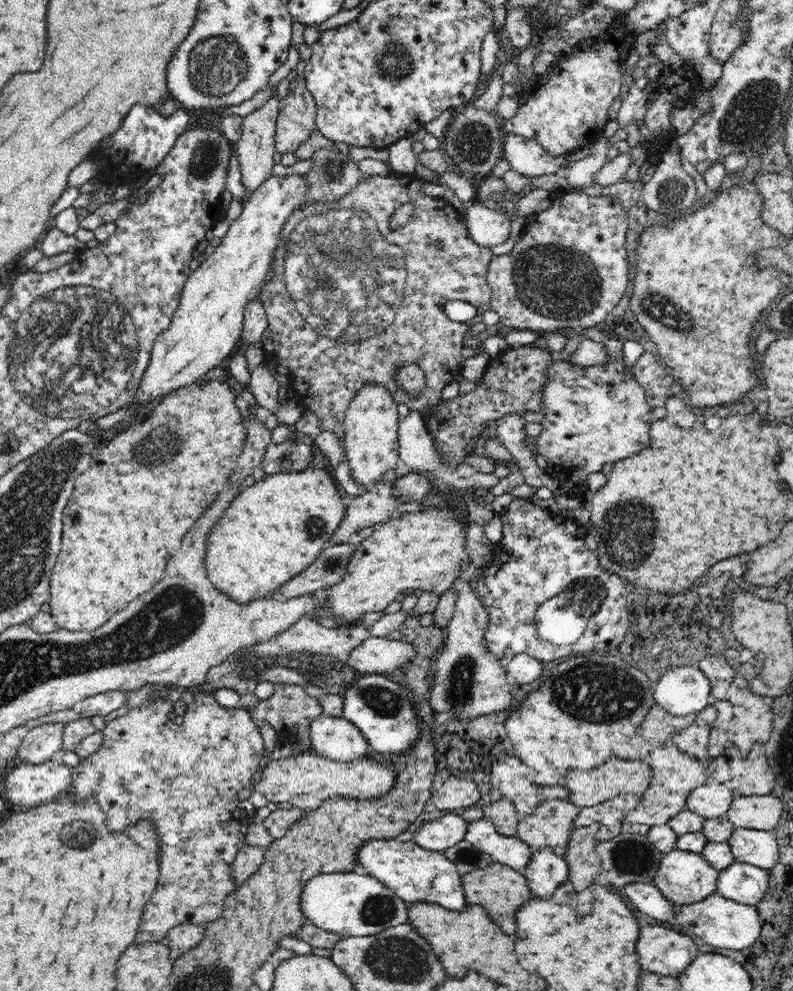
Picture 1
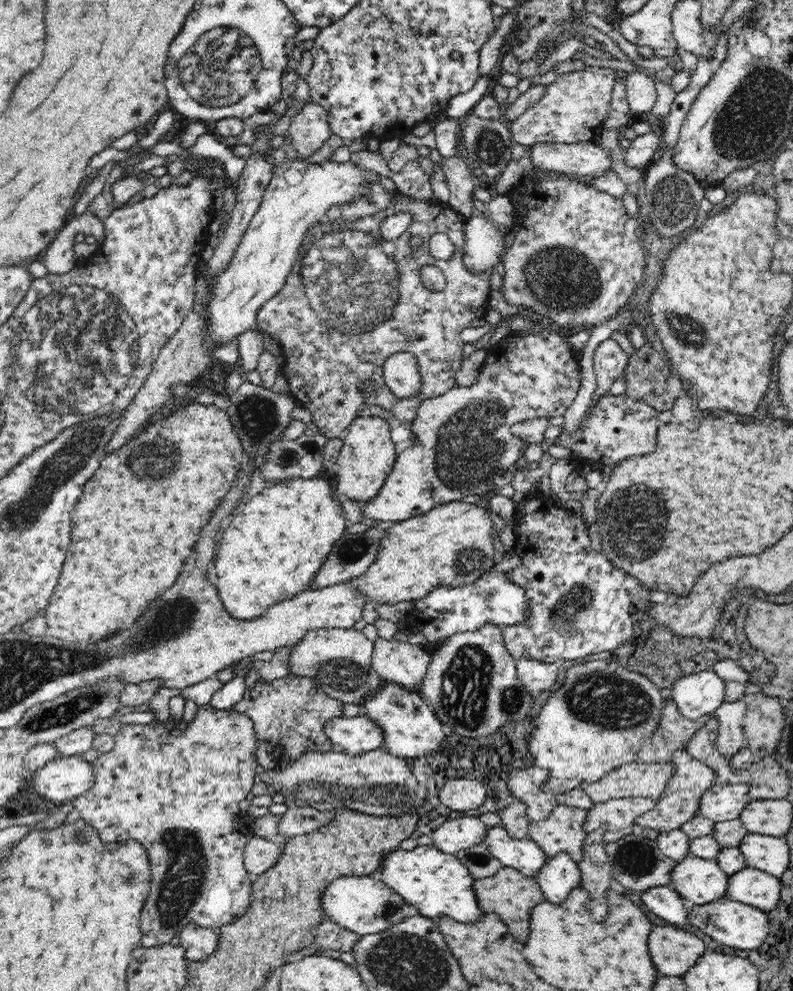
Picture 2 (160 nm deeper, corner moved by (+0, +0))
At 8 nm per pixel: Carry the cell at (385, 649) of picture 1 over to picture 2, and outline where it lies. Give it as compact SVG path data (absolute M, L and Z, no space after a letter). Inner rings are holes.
M376 638L372 650L372 668L386 683L418 691L430 664L430 656L416 644L393 638Z

